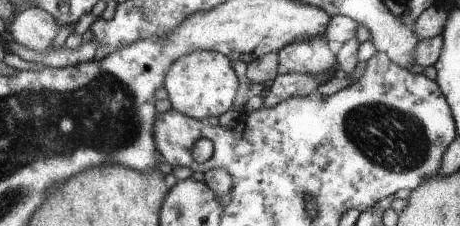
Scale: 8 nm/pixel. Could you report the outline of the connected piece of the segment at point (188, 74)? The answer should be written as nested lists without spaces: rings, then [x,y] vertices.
[[[196,50],[183,58],[176,59],[164,79],[164,96],[172,104],[172,109],[183,112],[192,119],[204,120],[204,117],[219,117],[228,111],[234,103],[238,89],[238,77],[232,69],[228,56],[210,50]]]

